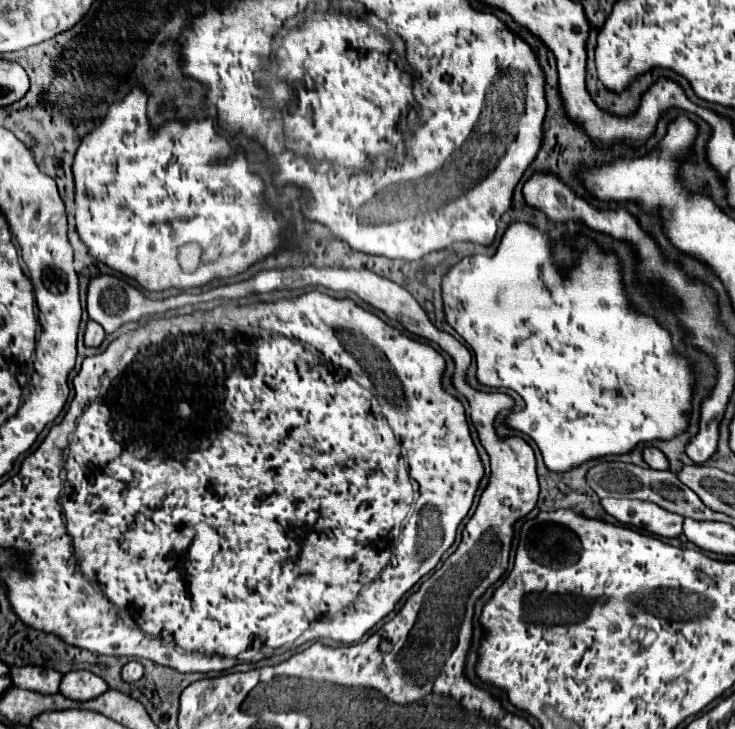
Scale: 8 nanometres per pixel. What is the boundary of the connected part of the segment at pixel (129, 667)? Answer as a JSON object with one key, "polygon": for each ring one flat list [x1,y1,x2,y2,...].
{"polygon":[[128,662,124,668,122,668,122,680,124,682,136,682,144,676,144,666,140,662]]}

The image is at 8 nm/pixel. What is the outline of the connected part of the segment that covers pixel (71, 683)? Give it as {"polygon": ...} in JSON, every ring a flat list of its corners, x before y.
{"polygon":[[72,670,60,682,60,692,72,700,92,700,104,690,108,690,108,684,88,670]]}

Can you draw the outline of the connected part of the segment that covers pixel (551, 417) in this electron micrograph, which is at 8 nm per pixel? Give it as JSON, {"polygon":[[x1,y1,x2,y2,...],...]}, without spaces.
{"polygon":[[512,222,508,226,508,230,504,232,502,242,500,242,498,250,494,252,494,256,464,258,462,262,458,262,454,268,448,270,448,274,444,276,444,282,442,282,446,320,472,346,472,350,476,354,476,362,478,362,478,380,484,386,516,390,524,398,526,408,522,412,510,414,506,418,506,424,514,430,528,434,538,444,548,470,554,470,554,472,566,472,572,466,578,466,578,464,582,464,590,458,600,458,600,456,608,456,608,454,626,454,632,448,636,448,638,444,652,442,652,440,658,440,658,438,660,440,674,438,676,434,680,434,688,426,692,380,694,380,694,376,688,368,688,362,682,356,674,354,670,334,664,328,660,328,654,318,640,314,636,310,630,310,626,296,624,296,624,284,622,284,622,278,620,278,616,258,602,254,586,238,574,240,574,246,578,246,578,250,582,250,580,264,570,274,564,276,564,274,558,272,556,264,550,258,548,240,544,240,544,236,536,228,532,228,524,222]]}

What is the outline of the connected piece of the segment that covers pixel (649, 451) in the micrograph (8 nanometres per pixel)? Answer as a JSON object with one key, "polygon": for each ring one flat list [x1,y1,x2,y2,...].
{"polygon":[[644,448,644,450,642,450,642,458,644,458,644,462,646,462,650,468,668,470,668,460,666,460,666,456,664,456,658,448]]}

